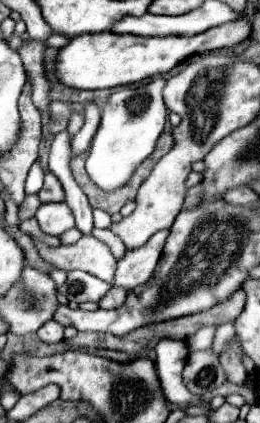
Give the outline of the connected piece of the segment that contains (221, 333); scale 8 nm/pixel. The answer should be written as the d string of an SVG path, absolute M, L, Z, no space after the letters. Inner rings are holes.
M225 322L217 328L217 334L215 334L215 342L213 342L213 350L217 350L217 354L221 354L221 350L233 340L235 336L235 324L233 322Z

